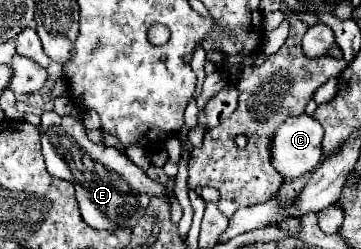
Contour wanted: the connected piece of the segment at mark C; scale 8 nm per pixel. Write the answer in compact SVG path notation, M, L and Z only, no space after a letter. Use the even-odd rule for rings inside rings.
M296 115L274 133L272 165L284 177L300 177L322 159L324 129L312 115Z

